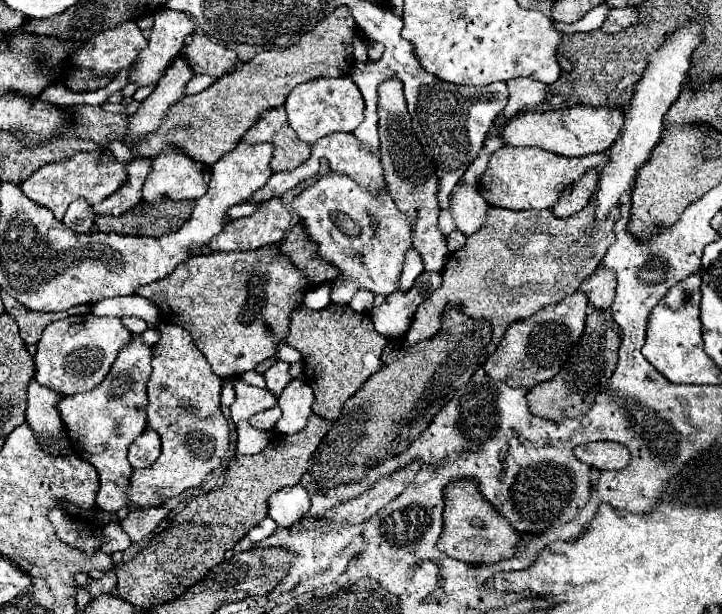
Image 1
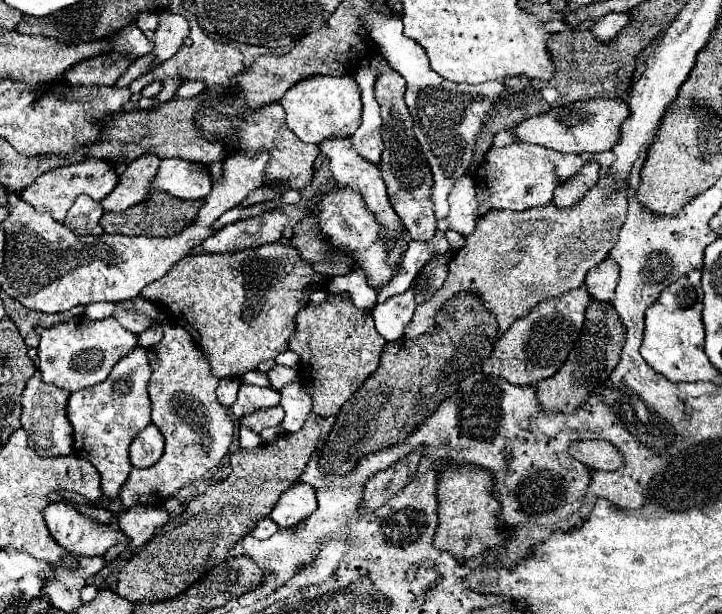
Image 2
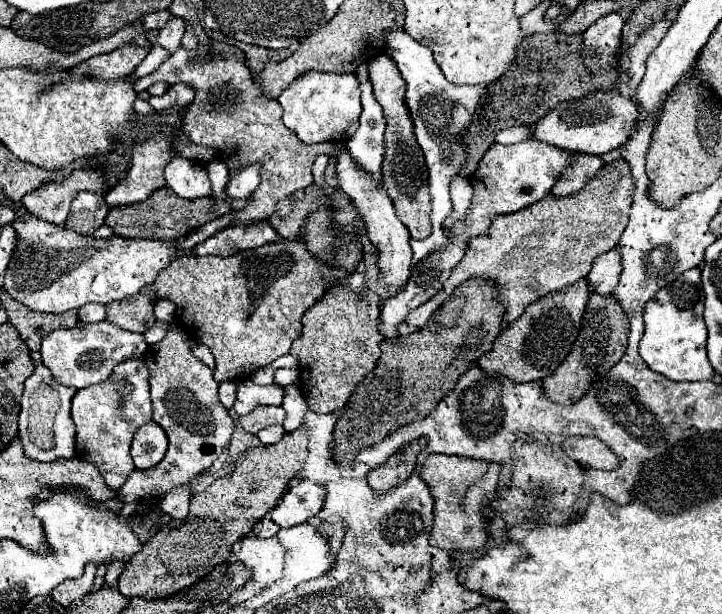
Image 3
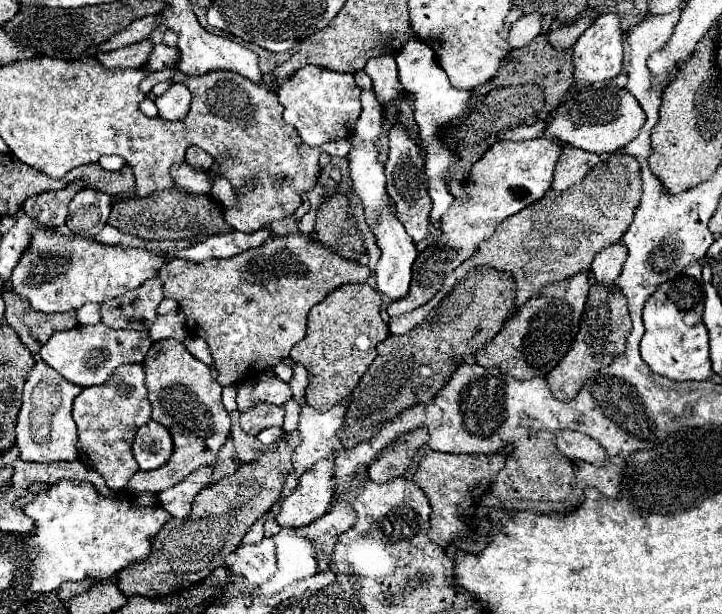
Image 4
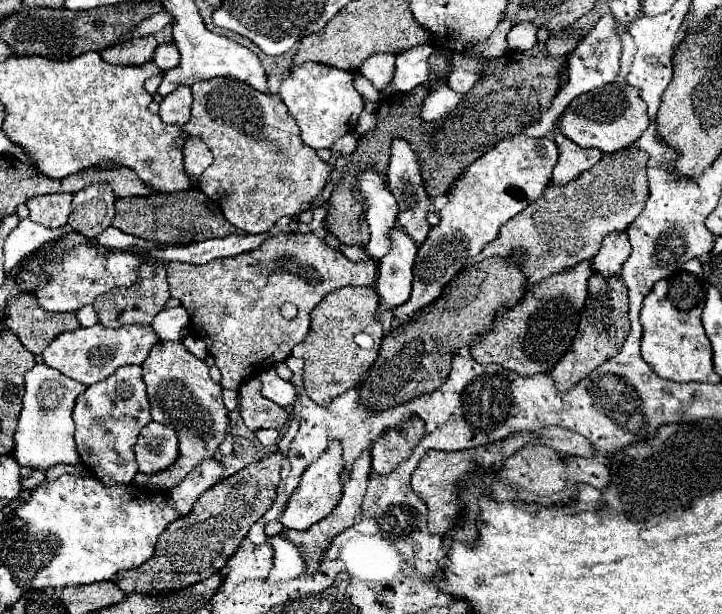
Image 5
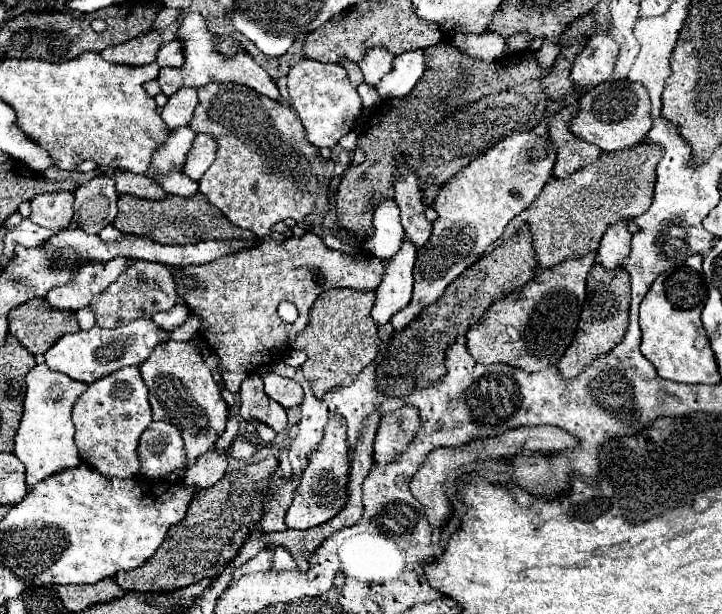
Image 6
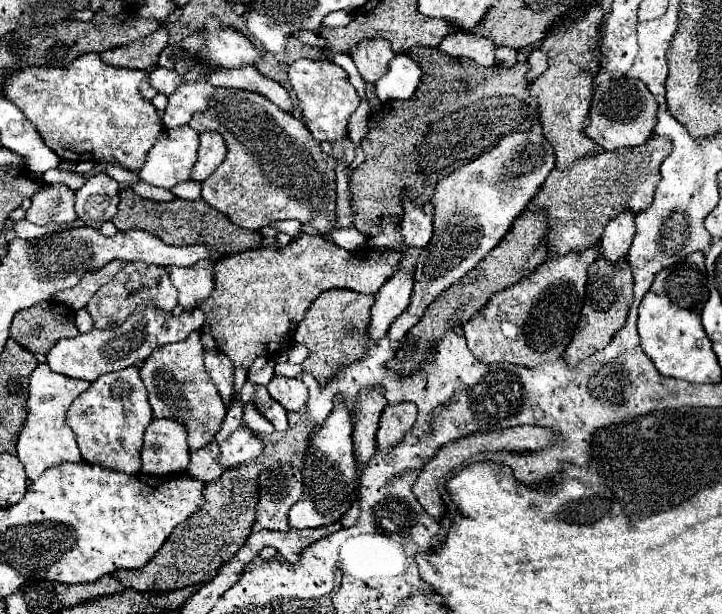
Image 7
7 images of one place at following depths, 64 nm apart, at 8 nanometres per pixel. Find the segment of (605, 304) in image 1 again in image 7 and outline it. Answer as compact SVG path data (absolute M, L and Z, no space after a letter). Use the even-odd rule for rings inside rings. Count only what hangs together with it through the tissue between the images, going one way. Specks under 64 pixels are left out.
M618 214L618 218L606 224L606 230L600 238L600 254L608 262L616 262L628 254L632 238L634 238L634 214Z

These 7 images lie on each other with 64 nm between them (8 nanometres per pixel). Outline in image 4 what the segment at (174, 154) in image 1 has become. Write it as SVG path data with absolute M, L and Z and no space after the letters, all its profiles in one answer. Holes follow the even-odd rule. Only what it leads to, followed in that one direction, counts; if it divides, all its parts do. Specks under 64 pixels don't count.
M186 162L174 164L170 168L170 176L172 176L174 186L180 192L186 192L186 194L208 194L210 188L212 188L208 172L196 170L190 164L186 164Z

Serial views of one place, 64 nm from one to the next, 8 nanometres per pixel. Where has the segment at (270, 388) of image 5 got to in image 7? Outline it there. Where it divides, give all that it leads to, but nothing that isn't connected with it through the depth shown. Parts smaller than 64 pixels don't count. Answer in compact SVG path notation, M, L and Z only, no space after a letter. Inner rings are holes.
M274 376L268 382L268 392L270 396L280 402L288 412L298 412L304 404L306 404L306 384L298 378L282 378L282 376Z

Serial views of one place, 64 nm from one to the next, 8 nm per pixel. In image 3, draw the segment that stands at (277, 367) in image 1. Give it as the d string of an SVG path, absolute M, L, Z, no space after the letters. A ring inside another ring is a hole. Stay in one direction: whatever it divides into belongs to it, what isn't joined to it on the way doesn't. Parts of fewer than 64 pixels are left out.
M280 368L280 370L276 370L274 372L274 384L278 384L278 386L288 386L288 384L294 384L296 380L298 380L298 376L300 376L300 372L294 368L294 370L286 370L286 368Z

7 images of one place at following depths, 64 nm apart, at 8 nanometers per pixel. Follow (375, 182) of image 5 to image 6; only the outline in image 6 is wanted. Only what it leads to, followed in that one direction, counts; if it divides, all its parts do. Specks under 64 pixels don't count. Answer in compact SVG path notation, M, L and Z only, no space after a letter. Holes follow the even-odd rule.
M384 198L378 202L372 218L374 234L366 240L364 248L381 259L389 259L399 249L404 239L404 232L400 224L400 209L392 198Z

